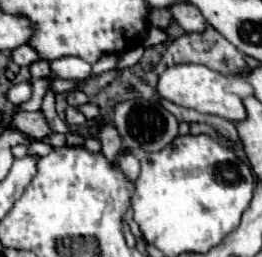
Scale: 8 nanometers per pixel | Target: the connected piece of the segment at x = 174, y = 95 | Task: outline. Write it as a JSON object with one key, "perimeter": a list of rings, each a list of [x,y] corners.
{"perimeter":[[[180,64],[180,66],[172,66],[166,68],[160,76],[158,76],[158,94],[178,106],[186,106],[186,108],[194,108],[202,114],[214,114],[226,120],[244,120],[246,112],[242,106],[242,98],[236,96],[234,92],[230,92],[228,86],[228,78],[220,76],[220,72],[212,72],[208,66],[202,64]]]}

